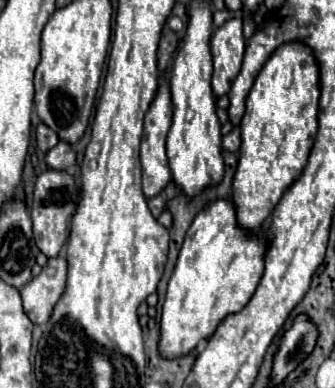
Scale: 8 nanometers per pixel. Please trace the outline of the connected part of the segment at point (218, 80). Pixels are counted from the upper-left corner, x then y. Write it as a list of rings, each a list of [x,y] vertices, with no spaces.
[[[232,17],[222,27],[214,29],[210,49],[212,49],[212,57],[214,57],[212,89],[214,89],[216,97],[226,95],[230,91],[230,85],[242,67],[244,47],[246,47],[246,41],[242,35],[240,17]]]

